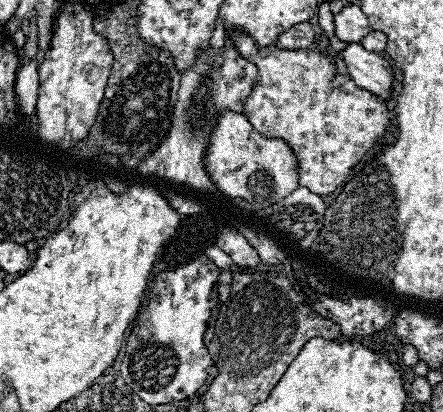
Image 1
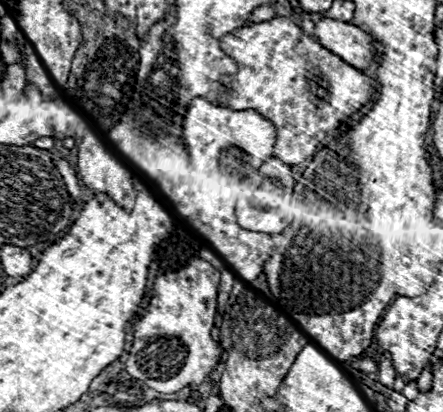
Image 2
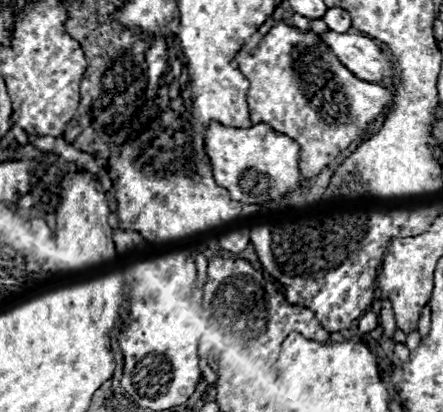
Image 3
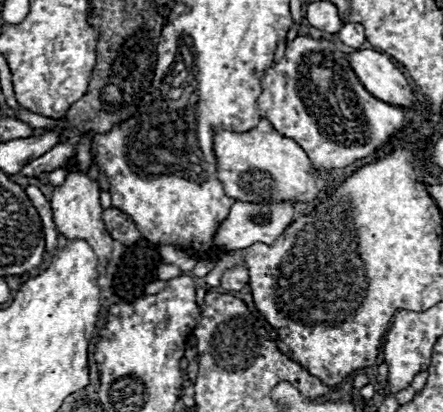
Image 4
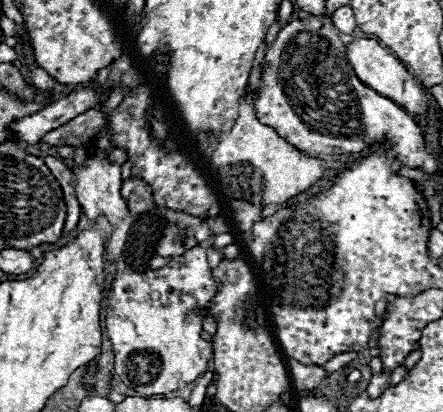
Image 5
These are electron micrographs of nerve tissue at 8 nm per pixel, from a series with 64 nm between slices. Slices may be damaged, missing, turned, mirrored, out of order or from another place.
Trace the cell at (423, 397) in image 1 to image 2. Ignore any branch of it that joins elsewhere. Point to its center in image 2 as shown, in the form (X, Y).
(397, 404)

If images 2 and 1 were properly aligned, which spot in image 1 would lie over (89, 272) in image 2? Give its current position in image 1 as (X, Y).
(88, 271)

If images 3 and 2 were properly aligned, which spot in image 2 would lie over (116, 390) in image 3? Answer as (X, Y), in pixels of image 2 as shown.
(119, 373)

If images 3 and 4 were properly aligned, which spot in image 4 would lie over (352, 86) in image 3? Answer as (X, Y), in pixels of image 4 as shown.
(359, 99)

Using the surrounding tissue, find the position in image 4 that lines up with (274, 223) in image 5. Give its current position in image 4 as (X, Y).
(294, 234)

